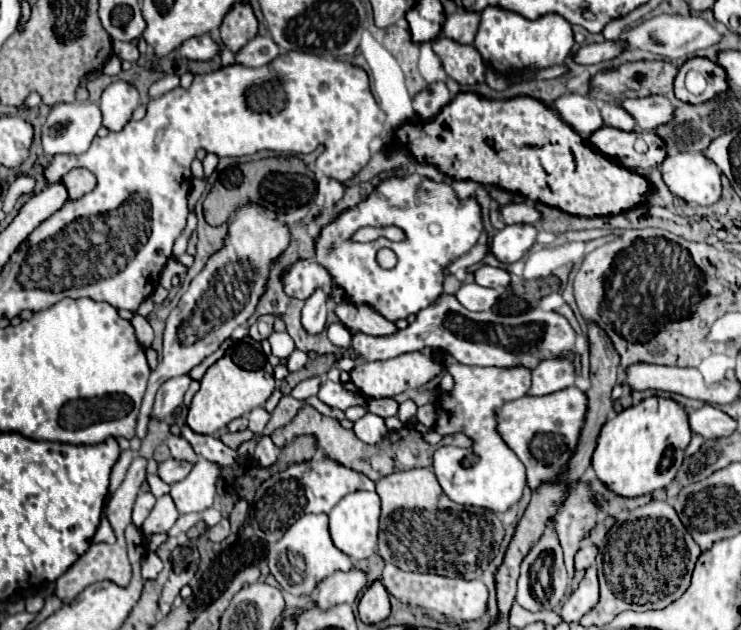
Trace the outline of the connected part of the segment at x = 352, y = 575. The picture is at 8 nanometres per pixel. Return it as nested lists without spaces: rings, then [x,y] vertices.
[[[360,570],[336,572],[324,578],[324,582],[316,584],[312,598],[314,598],[316,608],[320,610],[328,610],[334,604],[342,604],[342,602],[352,604],[356,596],[362,592],[364,584],[366,584],[366,574]]]

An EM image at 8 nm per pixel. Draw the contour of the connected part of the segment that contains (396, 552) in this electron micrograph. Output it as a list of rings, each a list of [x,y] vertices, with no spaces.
[[[430,468],[394,472],[376,482],[382,500],[378,554],[406,572],[440,574],[448,578],[482,578],[486,564],[498,554],[504,526],[490,510],[452,502]]]

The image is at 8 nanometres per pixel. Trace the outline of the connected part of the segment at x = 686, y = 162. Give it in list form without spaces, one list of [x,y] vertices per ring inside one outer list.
[[[680,152],[660,164],[662,180],[678,198],[720,198],[720,170],[704,154]]]

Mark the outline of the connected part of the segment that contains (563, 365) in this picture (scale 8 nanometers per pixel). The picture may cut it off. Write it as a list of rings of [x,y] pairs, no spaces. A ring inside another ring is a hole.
[[[570,354],[568,358],[550,358],[540,362],[540,366],[532,370],[532,386],[528,394],[532,396],[552,394],[572,386],[574,380],[576,380],[574,354]]]

